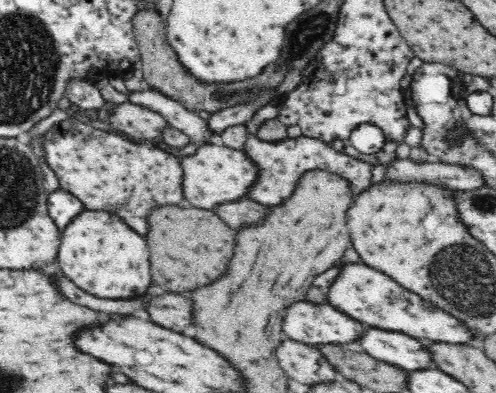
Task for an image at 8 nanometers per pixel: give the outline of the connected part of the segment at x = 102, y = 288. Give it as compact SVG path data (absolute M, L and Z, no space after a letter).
M84 210L62 230L58 252L60 266L82 290L102 298L142 296L150 286L148 242L120 216L106 210Z

